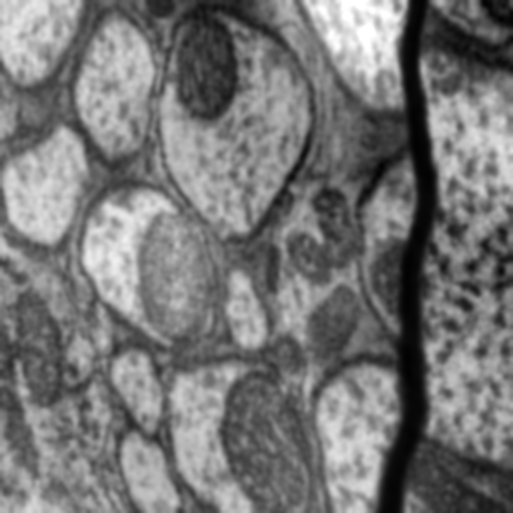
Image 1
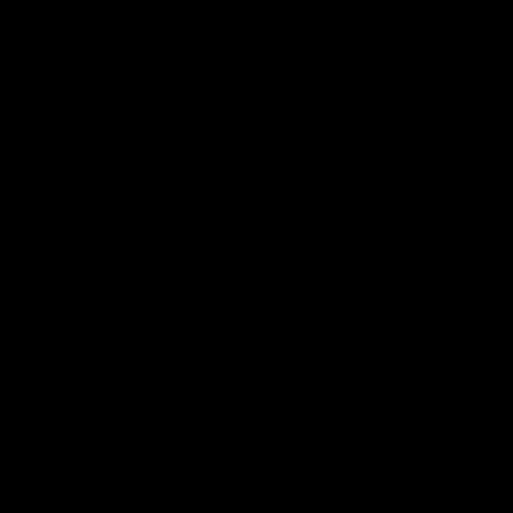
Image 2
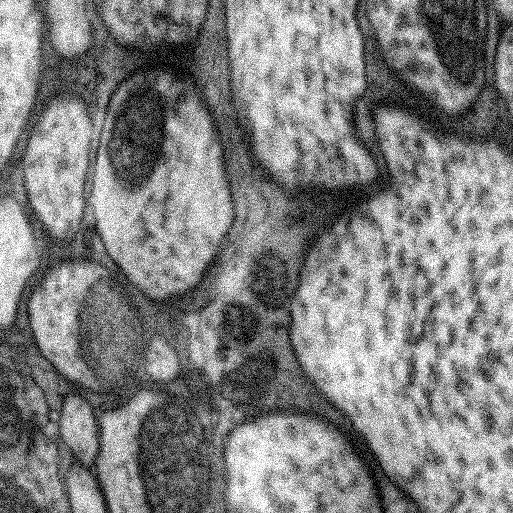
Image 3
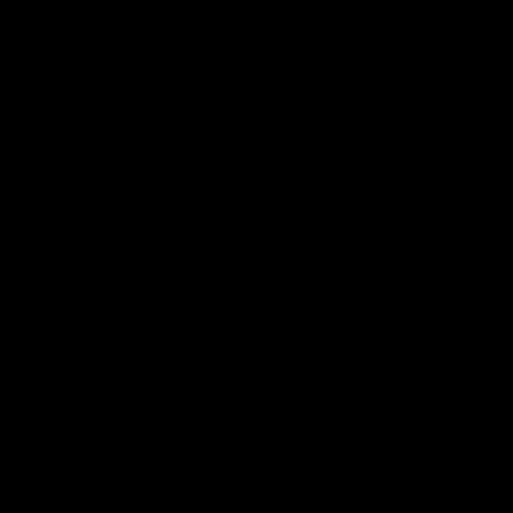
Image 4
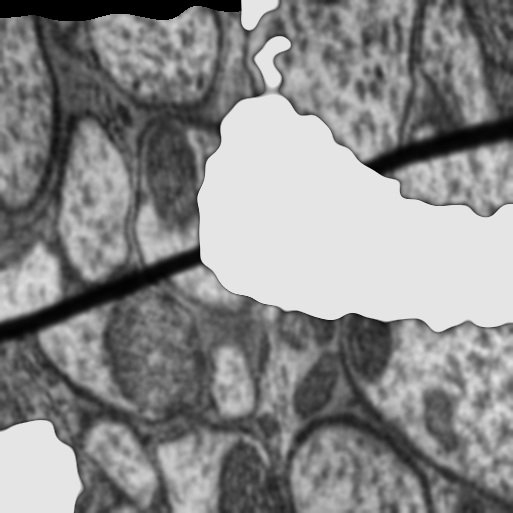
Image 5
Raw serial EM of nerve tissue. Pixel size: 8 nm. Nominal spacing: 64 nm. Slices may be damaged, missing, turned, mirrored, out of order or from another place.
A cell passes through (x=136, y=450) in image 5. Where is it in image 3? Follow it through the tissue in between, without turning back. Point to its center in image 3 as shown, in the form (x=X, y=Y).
(x=78, y=429)

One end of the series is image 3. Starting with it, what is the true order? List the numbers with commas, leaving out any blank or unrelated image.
3, 1, 5

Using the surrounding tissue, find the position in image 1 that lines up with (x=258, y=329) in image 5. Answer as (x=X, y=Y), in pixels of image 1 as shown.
(x=266, y=249)

